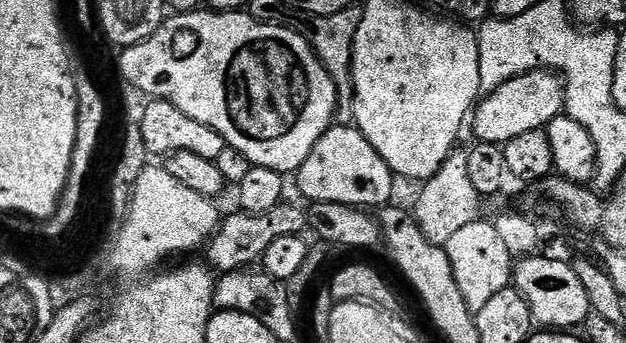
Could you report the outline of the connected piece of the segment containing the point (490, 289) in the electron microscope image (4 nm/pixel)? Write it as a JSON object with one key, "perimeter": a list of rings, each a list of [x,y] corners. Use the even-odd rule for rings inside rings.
{"perimeter":[[[468,220],[462,230],[451,235],[445,250],[460,294],[473,314],[479,313],[493,295],[510,286],[513,279],[513,256],[500,238],[494,222]]]}

